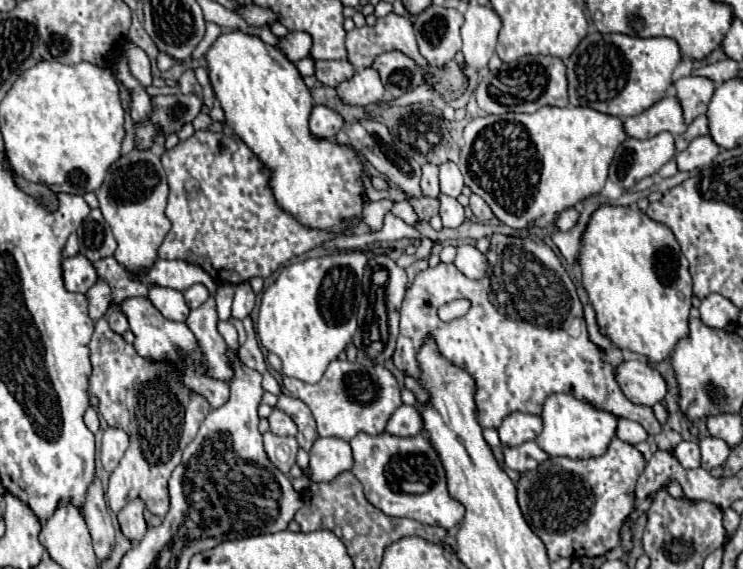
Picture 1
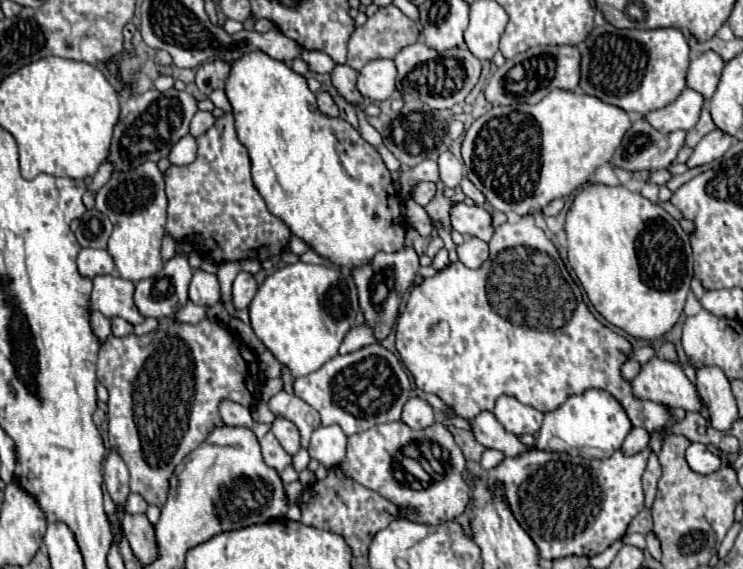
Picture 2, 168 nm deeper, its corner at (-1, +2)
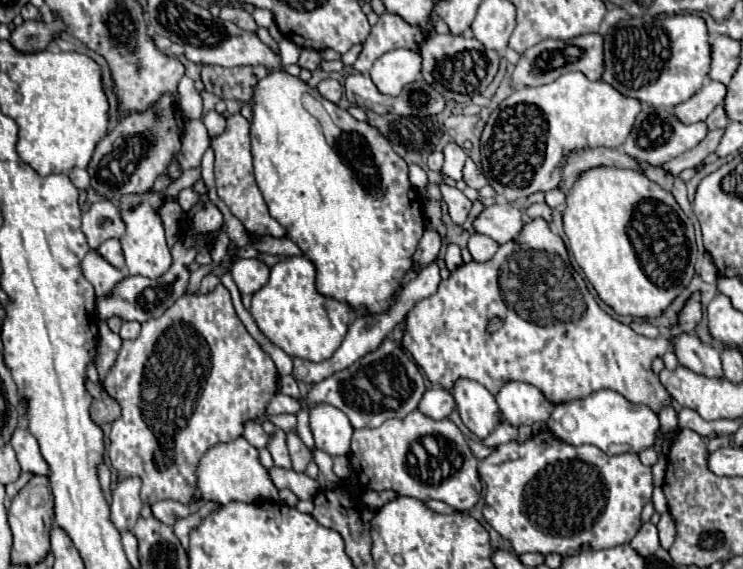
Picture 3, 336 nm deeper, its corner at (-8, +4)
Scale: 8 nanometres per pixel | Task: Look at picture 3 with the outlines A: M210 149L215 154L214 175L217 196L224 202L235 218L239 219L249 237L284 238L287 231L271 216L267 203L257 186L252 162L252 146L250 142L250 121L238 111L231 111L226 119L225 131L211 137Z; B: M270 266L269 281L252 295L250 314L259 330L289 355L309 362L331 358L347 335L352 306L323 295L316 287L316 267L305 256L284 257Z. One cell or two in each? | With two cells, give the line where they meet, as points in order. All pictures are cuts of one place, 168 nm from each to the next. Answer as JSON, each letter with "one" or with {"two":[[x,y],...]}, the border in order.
{"A":"one","B":"one"}

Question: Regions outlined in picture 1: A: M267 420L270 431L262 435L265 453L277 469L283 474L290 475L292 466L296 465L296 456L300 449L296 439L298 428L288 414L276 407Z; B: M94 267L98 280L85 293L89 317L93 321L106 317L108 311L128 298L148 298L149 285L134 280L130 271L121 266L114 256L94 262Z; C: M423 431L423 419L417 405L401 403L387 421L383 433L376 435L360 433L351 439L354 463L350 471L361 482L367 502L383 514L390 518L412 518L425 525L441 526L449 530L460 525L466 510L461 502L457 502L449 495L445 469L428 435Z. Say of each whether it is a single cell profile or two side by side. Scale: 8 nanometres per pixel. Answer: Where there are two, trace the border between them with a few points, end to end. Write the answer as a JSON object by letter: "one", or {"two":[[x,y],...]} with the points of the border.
{"A":{"two":[[270,431],[278,435],[295,436]]},"B":{"two":[[98,278],[100,277],[110,289],[109,305],[112,308]]},"C":{"two":[[384,432],[398,436],[415,435],[422,432]]}}

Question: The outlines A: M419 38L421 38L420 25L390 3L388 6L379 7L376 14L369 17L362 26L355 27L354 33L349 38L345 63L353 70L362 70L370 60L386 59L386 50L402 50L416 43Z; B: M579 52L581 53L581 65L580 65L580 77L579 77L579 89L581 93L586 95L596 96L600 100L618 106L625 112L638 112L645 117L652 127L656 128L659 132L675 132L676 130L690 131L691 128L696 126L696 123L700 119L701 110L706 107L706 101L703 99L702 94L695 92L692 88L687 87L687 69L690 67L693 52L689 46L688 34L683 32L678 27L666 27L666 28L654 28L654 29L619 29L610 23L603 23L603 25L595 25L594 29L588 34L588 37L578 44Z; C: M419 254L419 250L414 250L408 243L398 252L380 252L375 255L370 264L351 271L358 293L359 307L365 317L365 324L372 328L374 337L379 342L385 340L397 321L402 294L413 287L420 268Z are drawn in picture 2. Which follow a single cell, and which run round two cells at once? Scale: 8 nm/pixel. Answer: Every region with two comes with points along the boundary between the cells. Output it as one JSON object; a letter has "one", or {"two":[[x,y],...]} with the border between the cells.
{"A":"one","B":{"two":[[686,86],[670,103],[657,109],[652,109],[645,116]]},"C":"one"}

